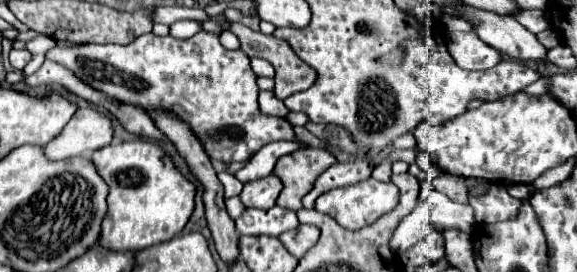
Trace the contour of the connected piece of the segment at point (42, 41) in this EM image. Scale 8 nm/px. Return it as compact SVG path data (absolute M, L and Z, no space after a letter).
M39 35L36 38L26 42L26 49L33 53L32 60L23 69L26 76L29 76L41 67L45 61L45 53L56 46L56 42L51 37Z

